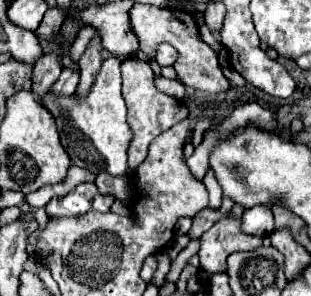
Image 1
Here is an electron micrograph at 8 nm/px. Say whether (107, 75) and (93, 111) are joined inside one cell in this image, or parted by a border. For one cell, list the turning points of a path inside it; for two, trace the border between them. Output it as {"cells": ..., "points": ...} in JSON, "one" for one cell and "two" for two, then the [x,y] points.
{"cells":"one","points":[[103,92]]}

